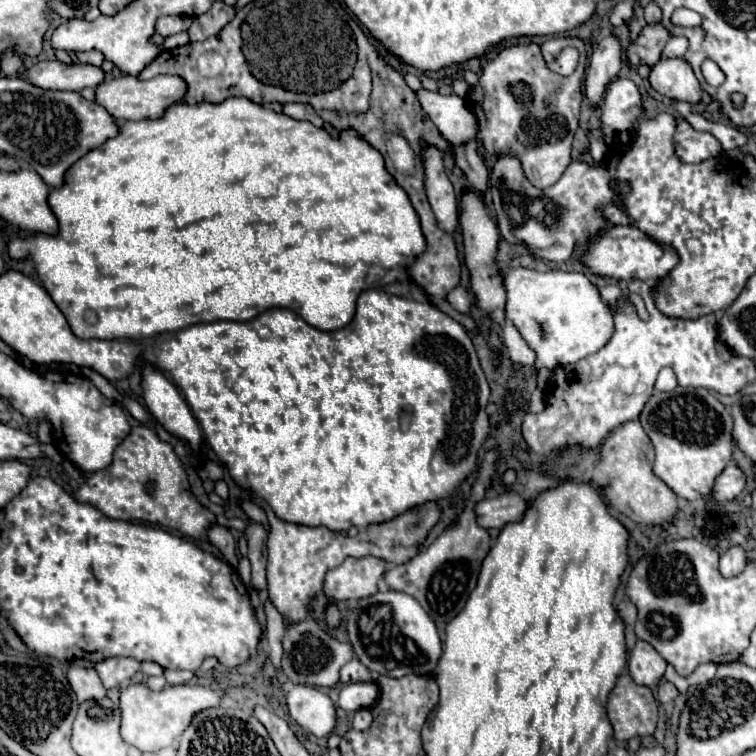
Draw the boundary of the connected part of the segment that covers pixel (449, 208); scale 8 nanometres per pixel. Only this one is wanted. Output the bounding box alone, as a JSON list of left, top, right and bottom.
[422,146,458,234]

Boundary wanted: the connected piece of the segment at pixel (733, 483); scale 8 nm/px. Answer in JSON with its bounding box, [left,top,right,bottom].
[714,464,746,500]

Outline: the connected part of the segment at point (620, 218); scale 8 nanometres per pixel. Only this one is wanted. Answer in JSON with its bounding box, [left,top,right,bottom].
[604,206,632,224]

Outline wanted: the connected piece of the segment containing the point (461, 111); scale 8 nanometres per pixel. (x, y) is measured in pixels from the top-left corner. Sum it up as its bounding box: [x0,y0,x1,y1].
[416,88,478,144]

